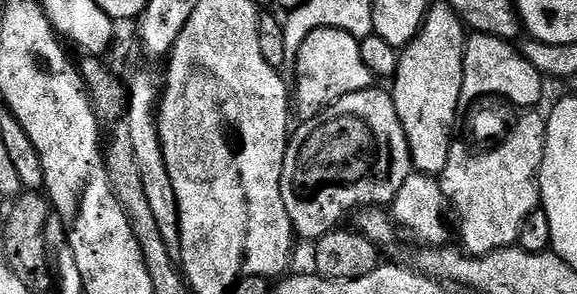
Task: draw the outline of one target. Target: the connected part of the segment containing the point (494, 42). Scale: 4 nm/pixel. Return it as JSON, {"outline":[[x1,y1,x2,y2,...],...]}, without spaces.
{"outline":[[477,32,466,39,464,52,464,88,460,92,460,102,470,102,474,94,485,90,498,90,498,94,510,94,514,104,520,108,534,108,542,98,544,75,523,56,521,49,513,41]]}

